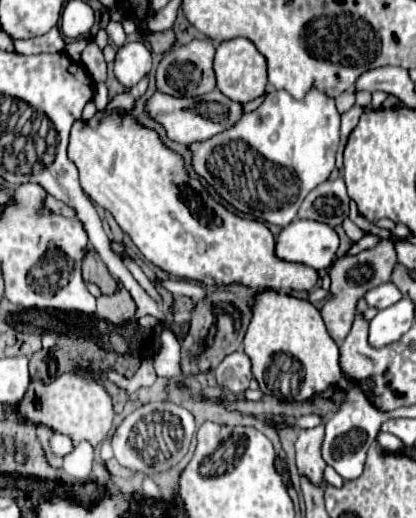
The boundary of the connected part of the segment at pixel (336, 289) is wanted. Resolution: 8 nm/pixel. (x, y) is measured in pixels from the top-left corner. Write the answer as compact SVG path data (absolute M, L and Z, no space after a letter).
M380 241L374 249L362 251L358 255L336 257L336 261L332 263L332 267L328 271L330 281L332 281L332 287L330 287L332 297L324 303L324 307L320 311L322 319L326 323L326 329L336 343L342 343L346 339L346 335L350 333L350 325L352 325L354 315L356 315L358 299L362 299L366 291L390 281L394 265L396 265L396 253L394 253L392 241Z

